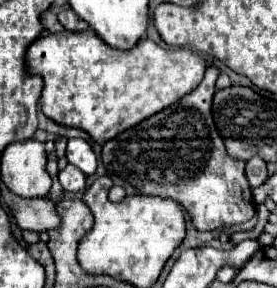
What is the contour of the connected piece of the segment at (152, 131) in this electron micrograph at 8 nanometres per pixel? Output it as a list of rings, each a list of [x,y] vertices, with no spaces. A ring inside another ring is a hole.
[[[210,65],[204,73],[202,83],[194,91],[184,95],[174,105],[148,117],[146,121],[106,141],[102,147],[102,161],[110,173],[122,177],[144,195],[160,195],[160,197],[170,197],[178,201],[188,211],[192,225],[198,231],[214,231],[214,229],[240,225],[256,215],[252,187],[248,185],[248,179],[244,175],[244,161],[234,159],[226,153],[224,141],[218,135],[214,119],[212,119],[212,97],[216,93],[214,85],[216,85],[218,73],[220,71],[214,65]]]

